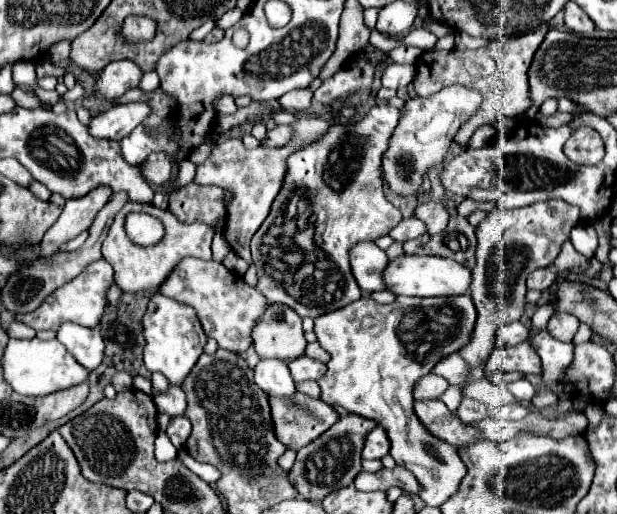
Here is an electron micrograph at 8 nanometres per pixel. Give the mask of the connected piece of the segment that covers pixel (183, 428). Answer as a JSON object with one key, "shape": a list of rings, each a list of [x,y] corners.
{"shape":[[[176,415],[176,417],[170,419],[170,425],[168,425],[166,433],[168,433],[168,437],[170,437],[170,441],[174,443],[176,449],[184,447],[184,441],[188,439],[190,429],[192,429],[192,425],[190,425],[186,415]]]}

